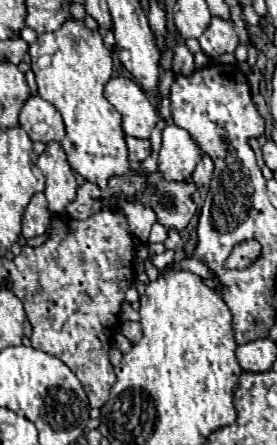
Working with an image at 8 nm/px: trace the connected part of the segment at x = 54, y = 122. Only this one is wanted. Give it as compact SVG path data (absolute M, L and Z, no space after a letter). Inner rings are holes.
M30 96L26 100L20 110L20 126L34 142L60 142L66 136L60 112L40 96Z

